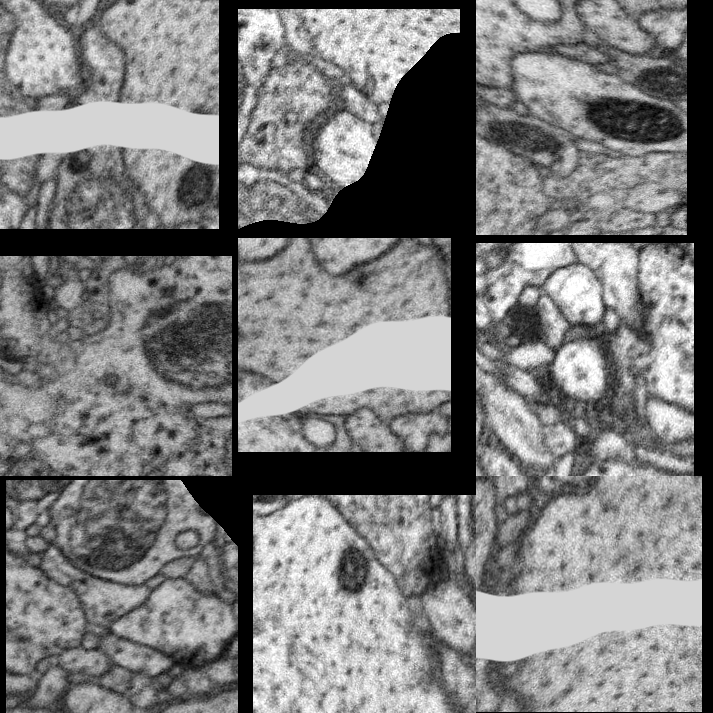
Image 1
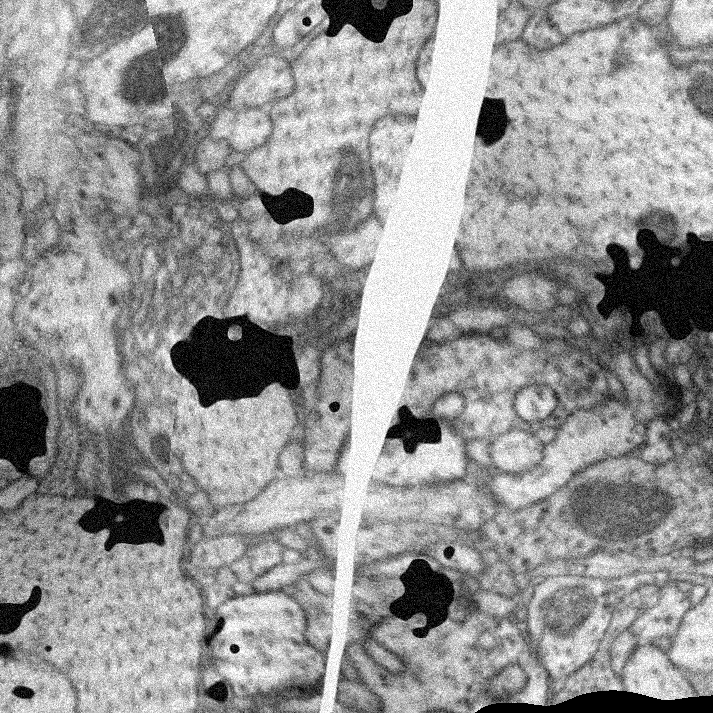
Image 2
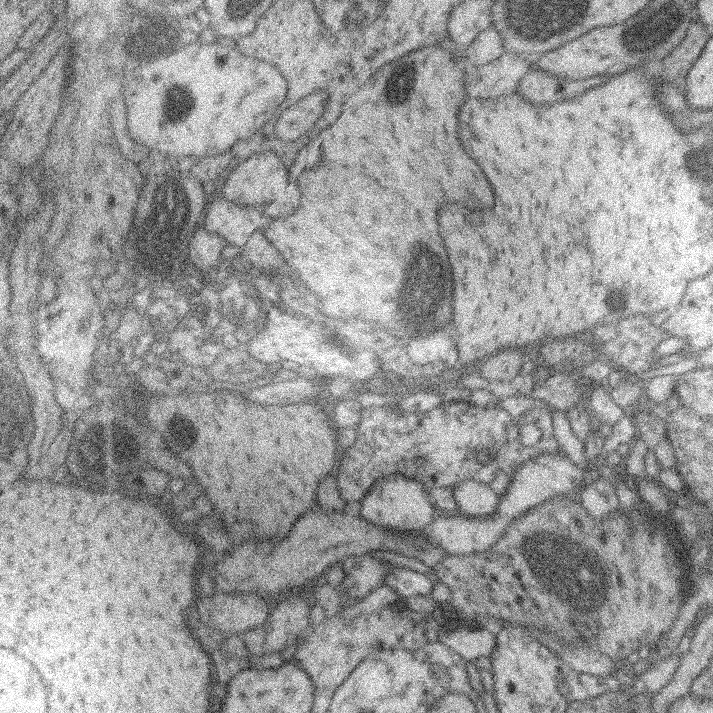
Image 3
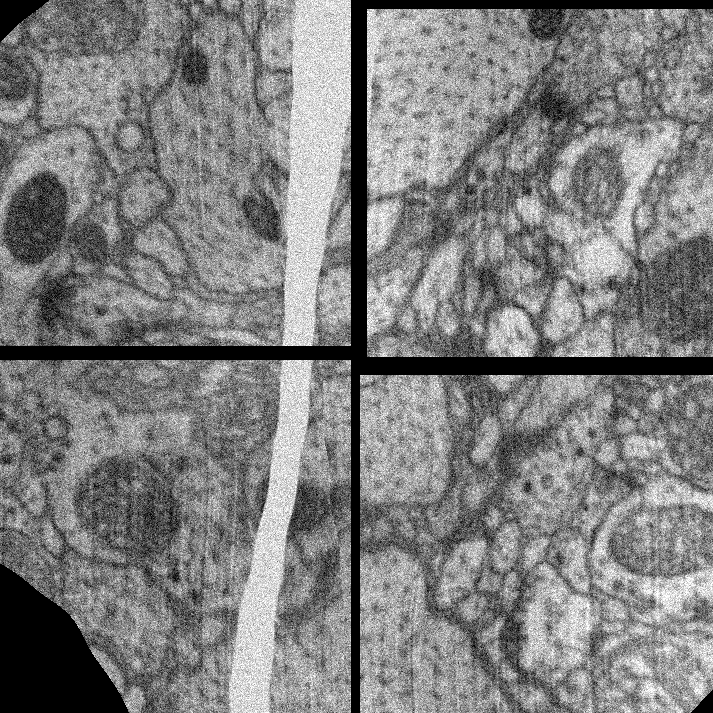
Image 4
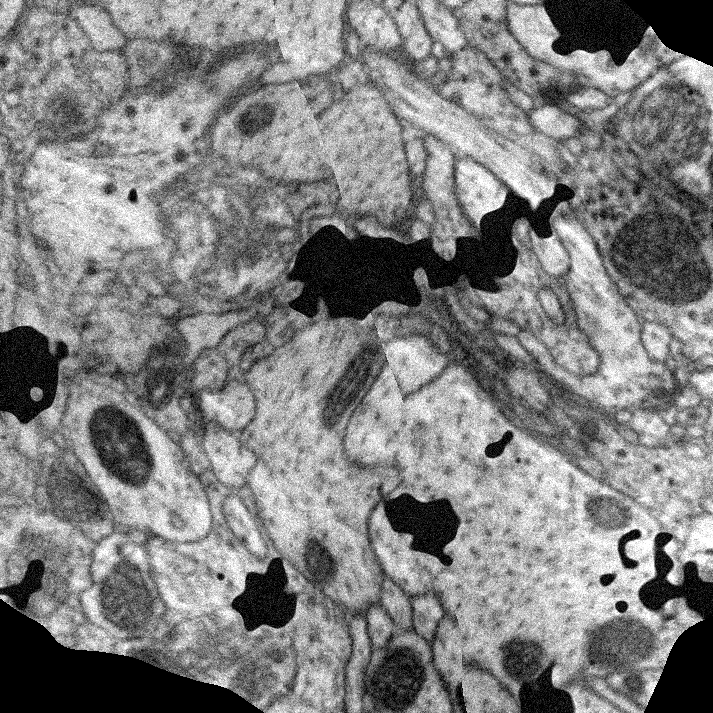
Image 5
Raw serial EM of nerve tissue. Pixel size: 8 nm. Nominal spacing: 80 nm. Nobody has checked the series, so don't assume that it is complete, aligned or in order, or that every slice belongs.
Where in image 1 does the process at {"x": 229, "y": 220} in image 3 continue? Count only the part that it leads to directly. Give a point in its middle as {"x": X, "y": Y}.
{"x": 413, "y": 428}

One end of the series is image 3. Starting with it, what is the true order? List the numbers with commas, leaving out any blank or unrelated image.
3, 2, 5, 4, 1

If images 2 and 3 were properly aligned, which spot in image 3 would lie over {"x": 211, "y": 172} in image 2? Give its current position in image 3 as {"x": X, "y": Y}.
{"x": 206, "y": 259}

